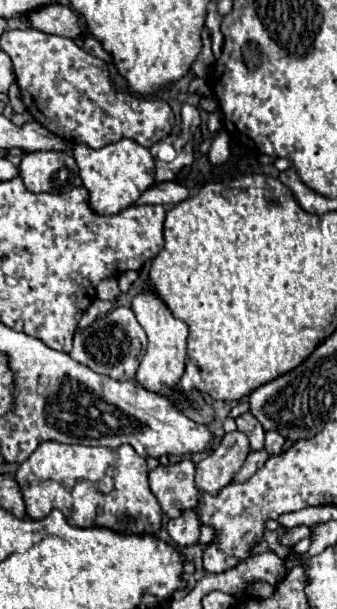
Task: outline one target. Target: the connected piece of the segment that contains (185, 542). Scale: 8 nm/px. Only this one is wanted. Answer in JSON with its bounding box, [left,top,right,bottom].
[166,510,200,548]

